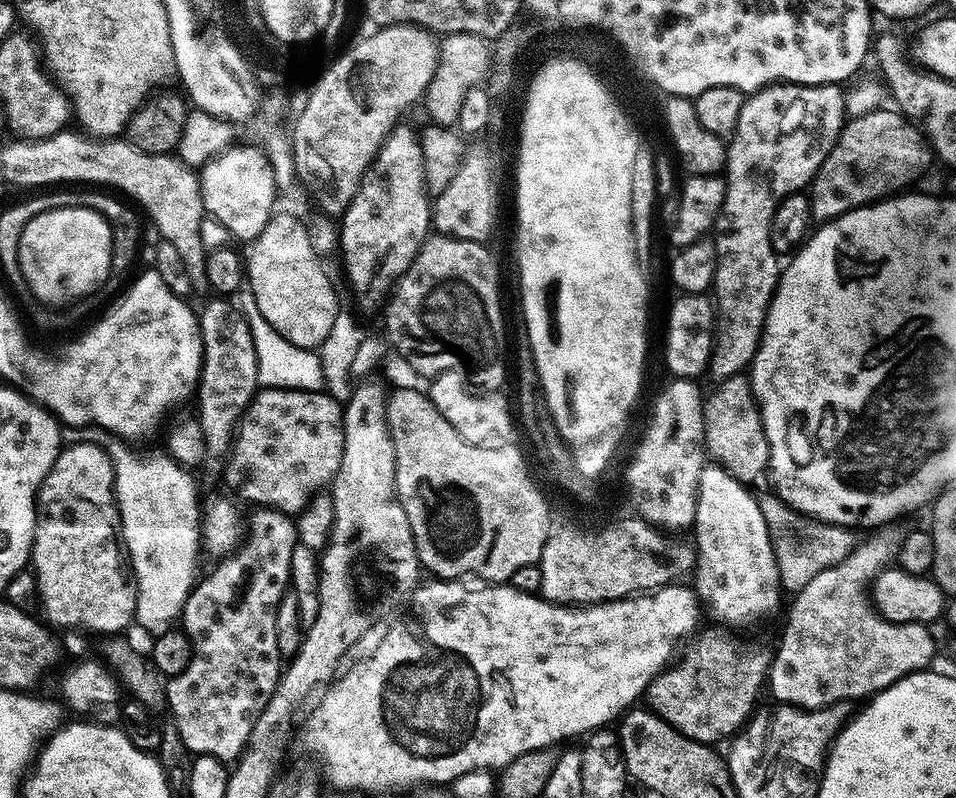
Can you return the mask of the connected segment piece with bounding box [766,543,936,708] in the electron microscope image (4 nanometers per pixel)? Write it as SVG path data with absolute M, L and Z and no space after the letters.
M861 543L858 551L851 552L840 564L822 570L800 592L791 597L788 617L784 620L784 633L776 656L771 657L766 677L767 687L777 696L780 704L793 704L795 708L829 708L832 704L863 701L898 682L911 672L923 672L929 667L936 652L936 640L922 624L895 624L875 611L869 597L860 589L860 555L868 556L872 548Z

